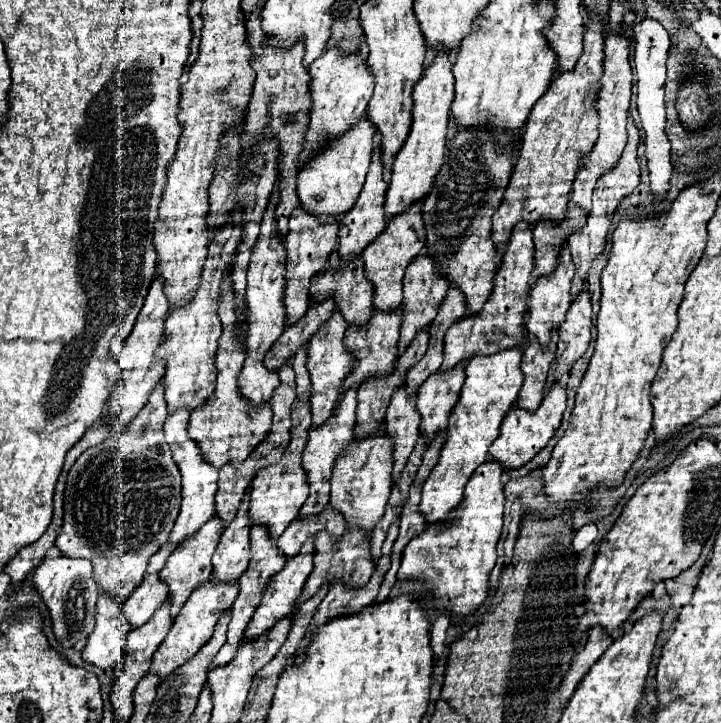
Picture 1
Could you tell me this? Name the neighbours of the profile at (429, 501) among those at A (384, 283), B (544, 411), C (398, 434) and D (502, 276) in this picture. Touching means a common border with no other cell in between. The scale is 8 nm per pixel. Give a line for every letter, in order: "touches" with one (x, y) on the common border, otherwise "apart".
A: apart
B: touches (499, 429)
C: apart
D: touches (495, 352)

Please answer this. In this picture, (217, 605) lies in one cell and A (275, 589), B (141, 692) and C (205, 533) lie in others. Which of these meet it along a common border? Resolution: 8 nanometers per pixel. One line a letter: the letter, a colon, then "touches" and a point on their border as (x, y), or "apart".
A: apart
B: touches (155, 674)
C: touches (190, 595)

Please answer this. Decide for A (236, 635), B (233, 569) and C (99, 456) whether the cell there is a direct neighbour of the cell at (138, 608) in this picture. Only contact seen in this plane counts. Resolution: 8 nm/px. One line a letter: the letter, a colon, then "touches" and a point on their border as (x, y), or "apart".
A: apart
B: apart
C: touches (134, 589)

